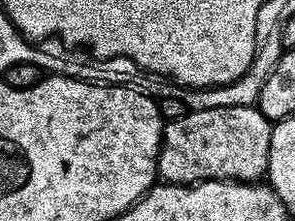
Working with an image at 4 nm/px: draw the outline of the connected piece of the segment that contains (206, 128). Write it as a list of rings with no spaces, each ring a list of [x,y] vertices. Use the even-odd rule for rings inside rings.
[[[254,105],[248,107],[198,107],[197,109],[187,110],[184,117],[171,119],[162,128],[162,148],[158,154],[158,179],[163,183],[180,183],[183,185],[203,183],[209,179],[235,179],[238,183],[252,183],[261,180],[268,169],[270,142],[272,141],[271,126],[271,120],[266,119],[264,113],[260,113],[257,106]]]

